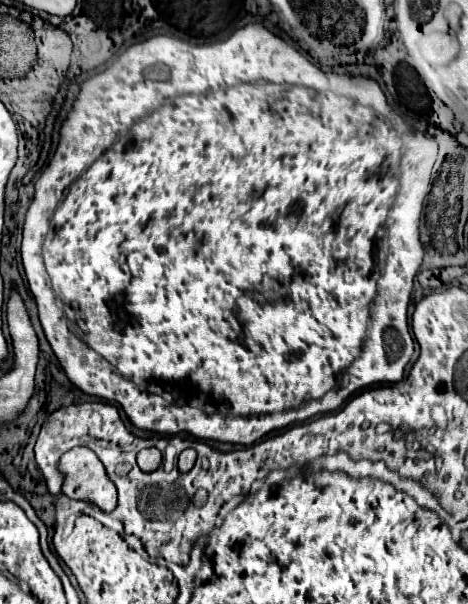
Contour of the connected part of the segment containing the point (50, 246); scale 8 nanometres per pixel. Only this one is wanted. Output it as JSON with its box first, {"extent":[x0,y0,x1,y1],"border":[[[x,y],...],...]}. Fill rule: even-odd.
{"extent":[21,24,437,444],"border":[[[247,24],[247,26],[243,26],[243,28],[241,28],[241,30],[237,30],[237,32],[233,32],[233,34],[231,34],[231,36],[229,36],[229,38],[227,38],[227,40],[221,40],[221,42],[215,42],[215,44],[205,44],[205,42],[203,42],[203,44],[201,44],[201,42],[199,42],[199,43],[198,43],[198,45],[197,45],[197,44],[193,44],[193,42],[185,42],[185,40],[181,40],[181,38],[173,38],[173,36],[167,36],[167,34],[157,34],[157,36],[153,36],[153,38],[147,38],[147,40],[143,40],[143,42],[137,42],[137,44],[133,44],[133,46],[129,46],[129,48],[127,48],[127,50],[125,50],[125,52],[123,52],[123,54],[121,54],[121,56],[119,56],[119,58],[117,58],[117,60],[115,60],[115,62],[113,62],[113,64],[111,64],[111,66],[109,66],[109,68],[105,68],[105,70],[103,70],[103,72],[97,72],[97,74],[93,74],[93,76],[91,76],[91,78],[87,78],[87,80],[85,80],[85,82],[81,82],[81,86],[79,86],[79,94],[77,94],[77,98],[75,98],[75,102],[73,102],[73,108],[71,108],[71,112],[69,112],[69,114],[67,114],[67,118],[65,118],[65,122],[63,122],[63,124],[61,124],[61,130],[59,130],[59,144],[57,144],[57,150],[55,150],[55,154],[53,154],[53,158],[51,158],[51,162],[49,162],[49,164],[47,164],[47,166],[45,166],[45,168],[43,168],[43,170],[41,170],[41,176],[39,176],[39,180],[37,180],[37,182],[35,182],[35,196],[33,196],[33,200],[31,200],[31,204],[29,204],[29,210],[27,210],[27,214],[25,214],[25,224],[23,224],[23,242],[21,242],[21,258],[23,258],[23,268],[25,268],[25,276],[27,276],[27,282],[29,282],[29,290],[31,290],[31,294],[33,294],[33,298],[35,298],[35,302],[37,302],[37,310],[39,310],[39,320],[41,320],[41,326],[43,326],[43,330],[45,330],[45,336],[47,336],[47,340],[49,340],[49,344],[51,344],[51,350],[53,350],[53,354],[55,354],[55,356],[57,356],[57,360],[59,360],[59,364],[61,364],[61,368],[63,368],[63,372],[65,372],[65,374],[67,374],[67,378],[69,378],[69,382],[71,382],[71,384],[73,384],[73,386],[75,386],[75,388],[79,388],[79,390],[81,390],[81,392],[83,392],[83,394],[89,394],[89,396],[97,396],[97,398],[103,398],[103,400],[109,400],[109,402],[117,402],[117,404],[119,404],[119,406],[121,406],[121,408],[123,408],[123,410],[125,410],[125,414],[127,414],[127,418],[129,418],[129,422],[131,422],[131,424],[133,424],[133,426],[135,426],[135,428],[141,428],[141,430],[149,430],[149,432],[159,432],[159,434],[164,434],[164,435],[176,435],[176,434],[180,434],[180,433],[186,433],[186,434],[189,434],[189,435],[190,435],[190,436],[191,436],[191,437],[193,437],[193,438],[196,438],[196,439],[199,439],[199,440],[217,440],[217,442],[231,442],[231,444],[253,444],[253,442],[257,442],[257,440],[261,440],[261,438],[263,438],[263,436],[265,436],[265,434],[269,434],[269,432],[273,432],[273,430],[281,430],[281,428],[285,428],[285,426],[289,426],[289,424],[297,424],[297,422],[305,422],[305,420],[309,420],[309,418],[313,418],[313,416],[317,416],[317,414],[327,414],[327,412],[335,412],[335,410],[337,410],[337,408],[339,408],[339,406],[341,406],[341,404],[343,404],[343,402],[345,402],[345,400],[347,400],[347,398],[349,398],[349,396],[351,396],[351,394],[355,394],[355,392],[357,392],[357,390],[361,390],[361,388],[367,388],[367,386],[371,386],[371,384],[383,384],[383,382],[399,382],[399,380],[401,380],[401,378],[403,378],[403,368],[405,368],[405,366],[407,366],[407,362],[409,362],[409,360],[411,360],[411,356],[413,356],[413,338],[411,338],[411,336],[409,336],[409,326],[407,326],[407,306],[409,306],[409,298],[411,298],[411,290],[413,290],[413,280],[415,280],[415,274],[417,274],[417,270],[419,270],[419,266],[421,266],[421,262],[423,262],[423,254],[425,254],[425,250],[423,250],[423,246],[421,246],[421,242],[419,242],[419,220],[421,220],[421,215],[422,215],[422,211],[423,211],[423,207],[424,207],[424,202],[425,202],[425,196],[427,196],[427,194],[429,194],[429,190],[431,190],[431,170],[433,170],[433,164],[435,164],[435,158],[437,158],[437,142],[435,142],[435,140],[433,140],[433,137],[431,137],[431,136],[429,136],[429,135],[426,135],[426,134],[424,134],[424,133],[421,133],[421,132],[419,132],[419,131],[418,131],[418,130],[415,130],[415,129],[413,129],[413,128],[412,128],[412,127],[410,127],[410,126],[408,126],[408,125],[407,125],[407,124],[406,124],[406,123],[405,123],[405,122],[404,122],[404,120],[403,120],[403,119],[402,119],[402,117],[401,117],[401,116],[400,116],[400,115],[399,115],[399,114],[398,114],[398,113],[396,113],[396,112],[395,112],[395,111],[394,111],[394,110],[393,110],[393,109],[392,109],[392,108],[391,108],[391,106],[389,106],[389,102],[387,102],[387,98],[385,98],[385,94],[383,94],[383,90],[381,90],[381,86],[379,86],[379,82],[377,82],[377,80],[373,80],[373,78],[369,78],[369,76],[349,76],[349,74],[337,74],[337,72],[323,72],[323,70],[321,70],[321,68],[317,68],[317,66],[315,66],[315,64],[313,64],[313,62],[309,62],[309,60],[307,60],[307,58],[305,58],[305,56],[303,56],[303,54],[301,54],[301,52],[299,52],[299,50],[295,50],[295,48],[293,48],[293,46],[291,46],[291,44],[287,44],[287,42],[285,42],[285,40],[281,40],[281,38],[279,38],[279,36],[275,36],[275,34],[273,34],[273,32],[269,32],[269,30],[267,30],[267,28],[265,28],[265,26],[261,26],[261,24]],[[257,80],[267,80],[267,82],[275,82],[275,84],[239,84],[239,82],[257,82]],[[385,228],[387,228],[387,238],[389,238],[389,246],[391,246],[391,254],[389,254],[389,256],[387,256],[387,264],[385,264],[385,260],[386,260],[386,259],[379,259],[379,256],[377,256],[377,248],[376,248],[376,240],[377,240],[377,236],[378,236],[378,233],[379,233],[379,232],[380,232],[380,230],[381,230],[381,229],[385,229]],[[55,296],[57,296],[57,298],[59,298],[59,300],[61,300],[61,308],[63,308],[63,310],[61,310],[61,308],[59,308],[59,306],[57,306],[57,302],[55,302],[55,300],[57,300],[57,298],[55,298]],[[69,322],[73,322],[73,324],[75,324],[75,332],[77,332],[77,334],[79,334],[79,336],[81,336],[81,338],[83,338],[83,340],[85,340],[85,344],[83,344],[83,340],[81,340],[81,338],[79,338],[79,336],[77,336],[77,334],[75,334],[75,332],[73,332],[73,330],[71,330],[71,326],[69,326]],[[347,366],[349,366],[349,384],[347,384],[347,386],[343,386],[343,388],[341,388],[341,390],[331,390],[331,388],[333,388],[333,386],[335,386],[335,384],[337,384],[337,378],[339,378],[339,374],[341,374],[341,372],[343,372],[343,370],[345,370],[345,368],[347,368]],[[267,412],[275,412],[275,414],[271,414],[271,416],[263,416],[263,418],[231,418],[231,416],[261,416],[261,414],[267,414]]]}

